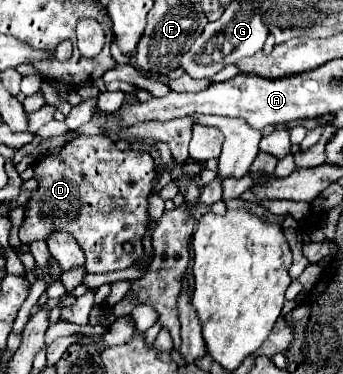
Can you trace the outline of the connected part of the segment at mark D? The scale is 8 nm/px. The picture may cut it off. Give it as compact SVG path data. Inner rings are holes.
M77 136L73 142L67 142L57 156L43 156L35 168L35 178L39 180L39 188L35 196L27 204L27 218L19 230L19 238L23 244L33 240L47 238L53 230L69 232L85 252L87 272L103 274L113 270L125 270L133 266L143 256L141 238L149 224L147 214L147 196L151 194L151 182L155 178L155 164L149 152L139 150L119 150L113 140L105 136ZM131 242L135 254L127 254L123 244Z

